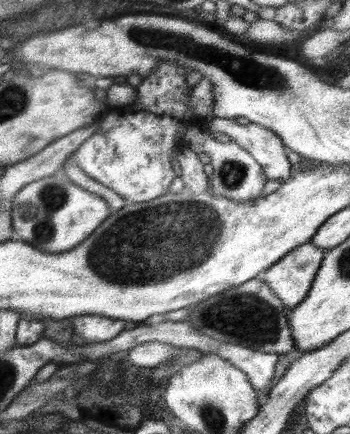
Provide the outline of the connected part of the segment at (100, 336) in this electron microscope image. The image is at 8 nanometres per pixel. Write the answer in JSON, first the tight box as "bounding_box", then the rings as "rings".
{"bounding_box":[72,314,125,343],"rings":[[[85,314],[74,317],[72,330],[87,343],[100,343],[113,340],[124,331],[125,323],[124,320]]]}

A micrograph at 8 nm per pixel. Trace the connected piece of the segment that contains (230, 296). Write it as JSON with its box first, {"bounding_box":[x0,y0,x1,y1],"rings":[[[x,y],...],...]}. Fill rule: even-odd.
{"bounding_box":[188,278,293,354],"rings":[[[252,278],[240,286],[224,290],[218,296],[206,298],[198,306],[190,306],[188,322],[202,334],[222,342],[235,343],[265,353],[286,354],[293,349],[289,320],[284,314],[286,310],[287,308],[282,305],[266,282]],[[218,298],[222,298],[220,306],[216,304]]]}

